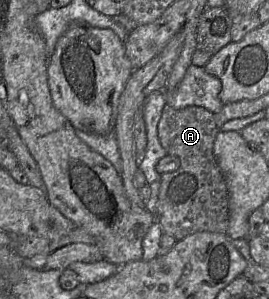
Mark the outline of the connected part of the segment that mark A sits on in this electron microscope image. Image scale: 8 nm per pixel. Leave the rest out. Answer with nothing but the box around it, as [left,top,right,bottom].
[155,104,228,241]

